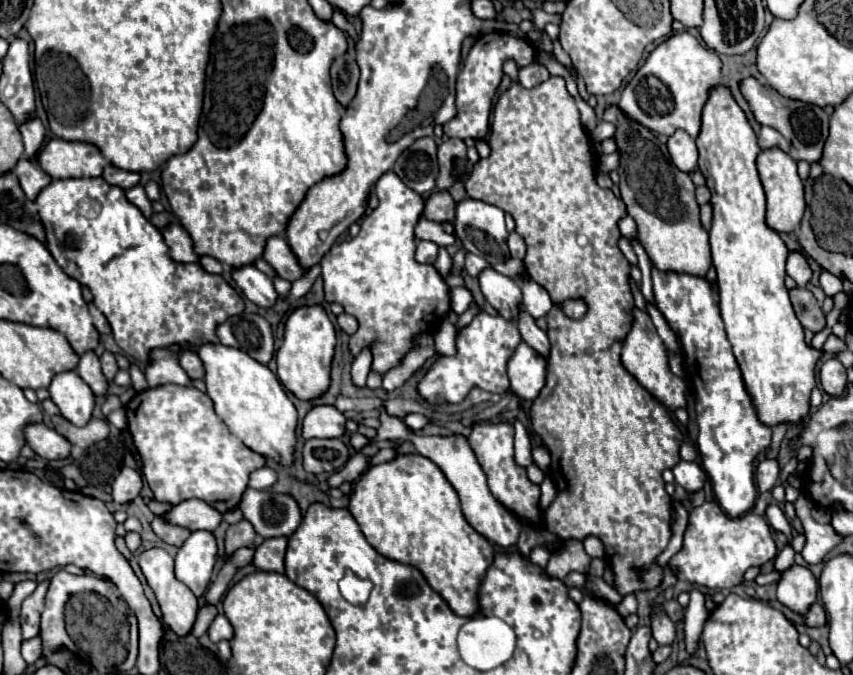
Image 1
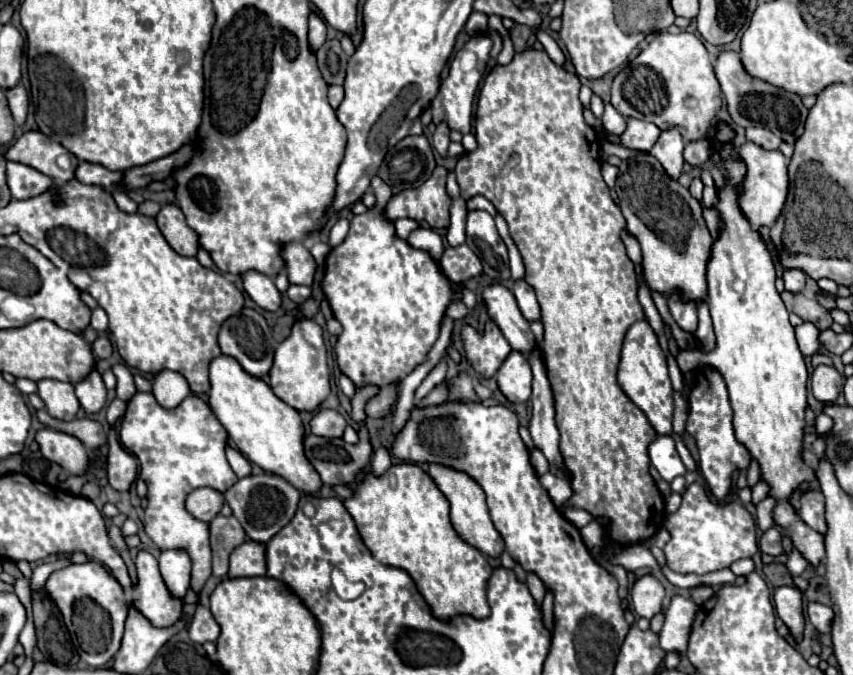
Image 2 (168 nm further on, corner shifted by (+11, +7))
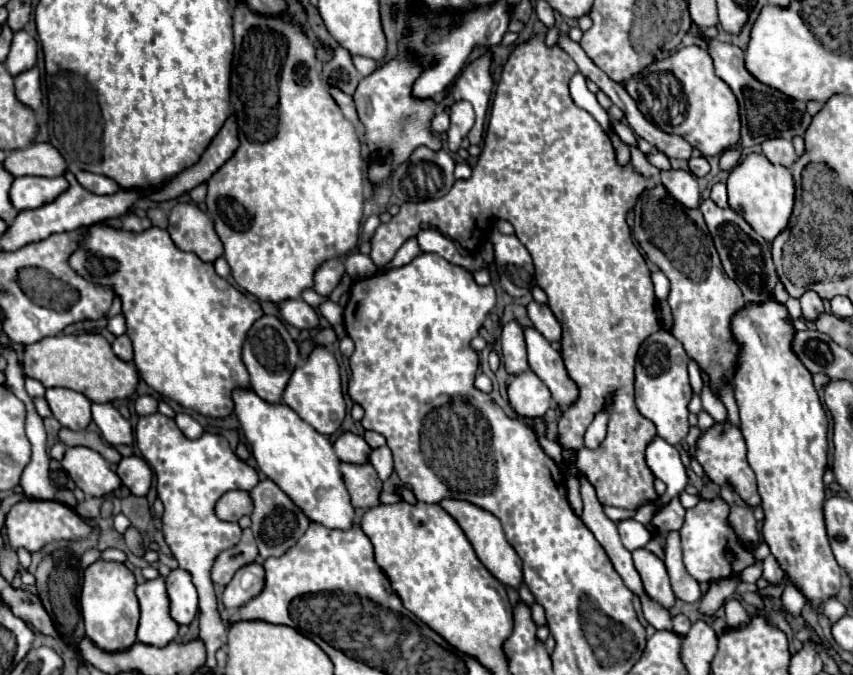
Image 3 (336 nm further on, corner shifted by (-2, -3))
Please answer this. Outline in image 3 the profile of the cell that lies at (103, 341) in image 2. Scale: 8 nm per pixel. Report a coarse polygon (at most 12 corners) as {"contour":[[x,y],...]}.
{"contour":[[128,335],[116,337],[112,349],[118,359],[132,361]]}

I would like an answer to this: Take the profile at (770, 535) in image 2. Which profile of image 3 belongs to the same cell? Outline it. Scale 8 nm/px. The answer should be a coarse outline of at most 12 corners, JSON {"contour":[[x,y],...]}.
{"contour":[[774,555],[762,561],[764,579],[778,583],[784,577]]}

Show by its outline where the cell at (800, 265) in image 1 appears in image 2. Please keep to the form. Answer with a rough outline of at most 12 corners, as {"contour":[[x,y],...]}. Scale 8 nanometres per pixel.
{"contour":[[797,269],[785,271],[783,281],[789,293],[805,287],[805,273]]}

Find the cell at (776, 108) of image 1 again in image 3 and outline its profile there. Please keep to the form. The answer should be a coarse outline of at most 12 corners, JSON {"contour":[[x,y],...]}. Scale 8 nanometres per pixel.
{"contour":[[710,41],[740,105],[742,147],[804,137],[804,101],[760,83],[736,45]]}

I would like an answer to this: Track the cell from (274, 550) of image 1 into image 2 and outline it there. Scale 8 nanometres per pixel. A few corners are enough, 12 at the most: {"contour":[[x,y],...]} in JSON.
{"contour":[[245,541],[229,561],[229,579],[265,575],[265,547]]}

